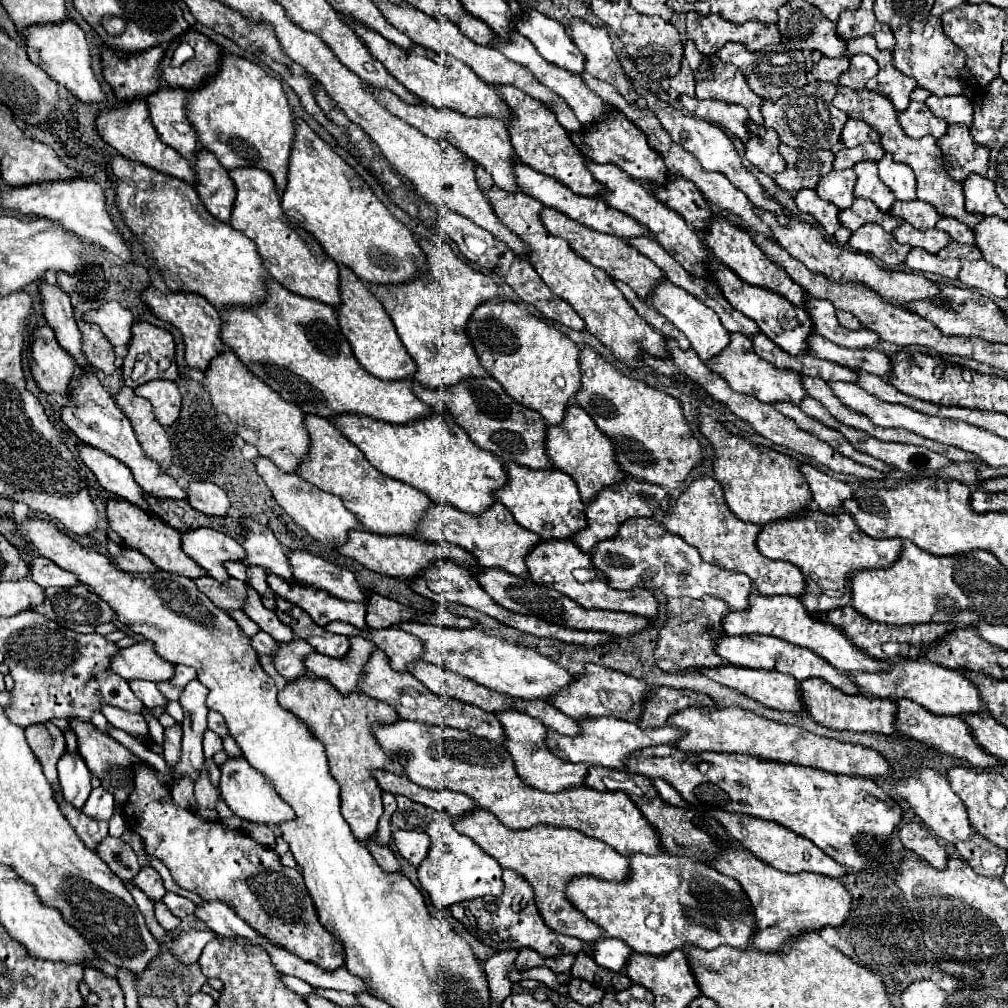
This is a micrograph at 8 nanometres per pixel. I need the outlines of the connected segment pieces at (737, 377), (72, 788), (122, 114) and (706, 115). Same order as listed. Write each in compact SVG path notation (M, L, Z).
M730 333L730 345L718 357L714 357L714 361L708 363L708 367L712 371L716 371L718 375L726 377L728 385L734 391L752 395L752 397L756 397L756 399L760 399L762 403L768 403L768 405L782 403L782 401L798 405L798 401L806 399L806 389L802 389L802 377L798 373L794 373L794 371L776 369L768 361L762 361L754 353L752 341L748 337L744 337L742 333Z
M64 753L64 757L58 761L58 777L60 777L60 787L64 793L64 799L74 805L74 809L82 809L86 803L92 785L90 785L90 771L84 763L84 759L78 753Z
M146 101L124 103L122 107L118 107L114 111L102 111L96 119L96 127L98 127L98 133L102 135L102 139L108 145L112 145L126 159L138 161L154 171L160 171L164 175L170 175L170 177L176 177L176 179L186 181L190 185L196 185L196 173L194 173L192 165L180 153L176 153L172 147L168 147L166 143L160 141L154 125L150 121Z
M682 95L680 97L682 105L688 109L688 113L706 119L726 131L730 131L732 135L736 135L738 139L742 139L744 143L748 141L748 129L746 129L746 121L748 121L748 113L744 107L740 105L730 105L724 101L714 101L714 99L696 99L696 97L688 97Z

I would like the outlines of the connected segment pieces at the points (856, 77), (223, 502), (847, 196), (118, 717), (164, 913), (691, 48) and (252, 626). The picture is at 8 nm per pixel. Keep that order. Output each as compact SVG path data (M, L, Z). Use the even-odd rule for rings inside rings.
M854 55L850 57L850 69L838 77L836 85L844 85L850 89L864 89L866 81L878 73L878 63L870 55Z
M190 483L188 487L188 503L204 513L204 515L222 515L226 517L230 513L230 501L228 495L214 483Z
M852 169L844 171L830 171L822 181L818 181L818 195L830 203L834 203L838 209L846 209L854 201L854 183L856 175Z
M102 705L102 713L104 717L108 719L110 725L130 733L132 737L140 739L140 741L146 741L148 737L148 725L144 721L144 715L142 713L128 713L128 711L122 711L122 709L114 709L110 705Z
M162 901L154 904L154 913L158 923L168 931L176 929L180 925L181 920L174 916Z
M690 39L684 41L684 59L690 65L690 69L698 69L698 65L702 61L702 53L698 53L694 41L690 41Z
M234 611L232 613L234 615L234 619L238 621L238 627L240 627L240 631L246 635L246 637L252 637L252 635L256 635L258 631L260 631L260 627L256 625L256 623L252 623L250 619L248 619L248 615L246 613L238 613L238 611Z

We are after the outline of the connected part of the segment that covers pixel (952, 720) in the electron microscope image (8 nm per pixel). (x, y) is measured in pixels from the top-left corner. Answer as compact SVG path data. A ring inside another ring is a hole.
M898 699L898 731L910 739L916 739L920 743L926 743L942 753L948 753L956 759L964 759L970 767L978 767L978 769L994 769L998 765L1002 765L1002 761L998 761L998 757L988 755L976 741L974 735L970 733L970 727L964 723L964 719L960 721L958 717L938 717L932 715L930 711L922 709L920 705L916 705L910 699Z

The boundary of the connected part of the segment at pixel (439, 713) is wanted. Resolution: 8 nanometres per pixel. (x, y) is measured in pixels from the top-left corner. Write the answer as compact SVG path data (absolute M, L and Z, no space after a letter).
M378 649L370 655L370 661L368 661L366 669L364 669L364 677L362 677L360 685L362 685L362 691L366 695L392 705L400 713L402 719L458 727L458 729L468 731L468 733L472 733L476 737L498 741L498 743L502 743L506 739L504 733L502 733L502 723L498 721L498 717L494 713L482 711L482 709L478 709L474 705L466 705L466 703L462 703L458 699L452 699L452 697L438 697L436 693L430 693L430 689L426 689L410 673L398 673L398 671L394 671L390 667L390 663L386 661L386 655L382 651L378 651Z

